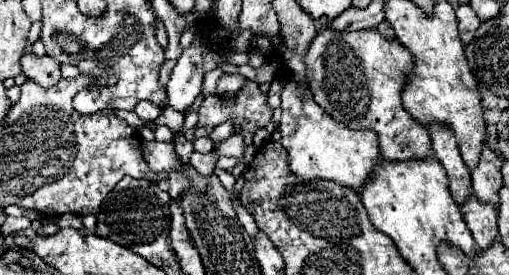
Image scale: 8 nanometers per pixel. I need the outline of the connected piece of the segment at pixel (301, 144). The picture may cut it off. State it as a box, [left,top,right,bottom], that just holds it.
[281,80,379,192]

